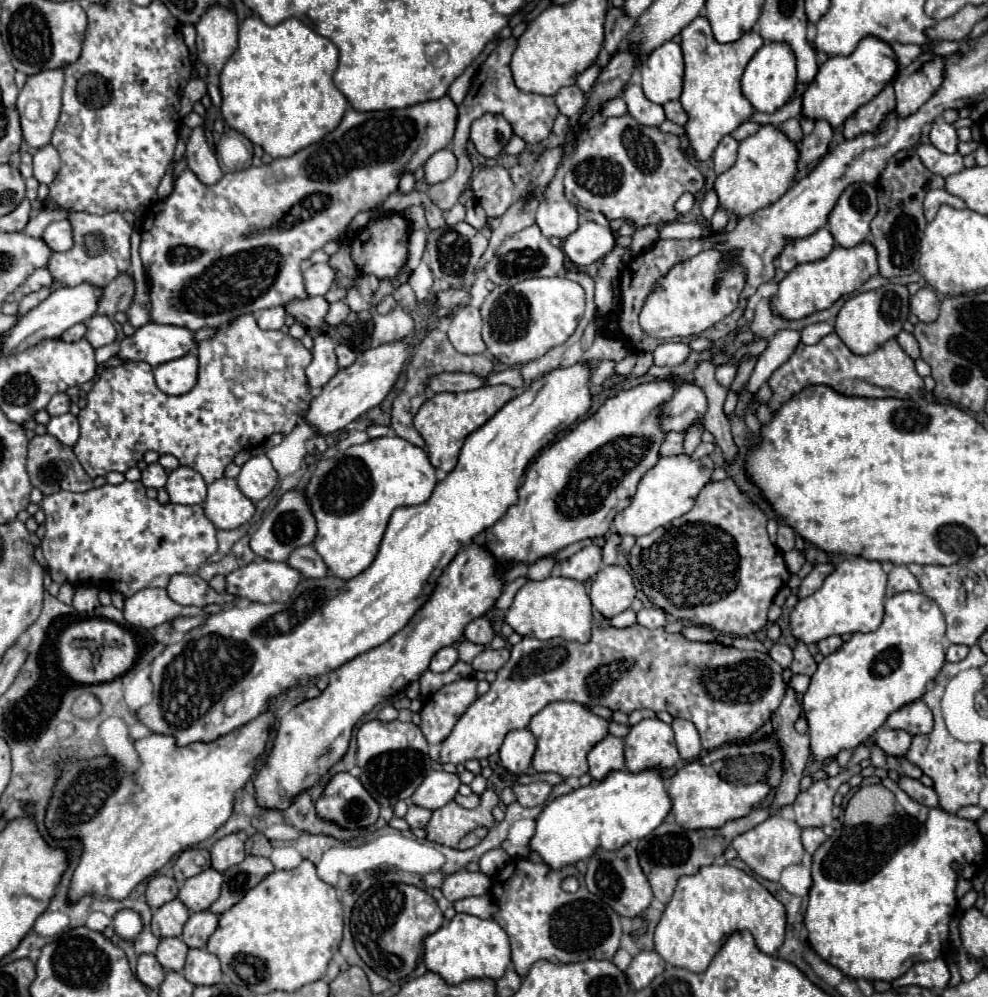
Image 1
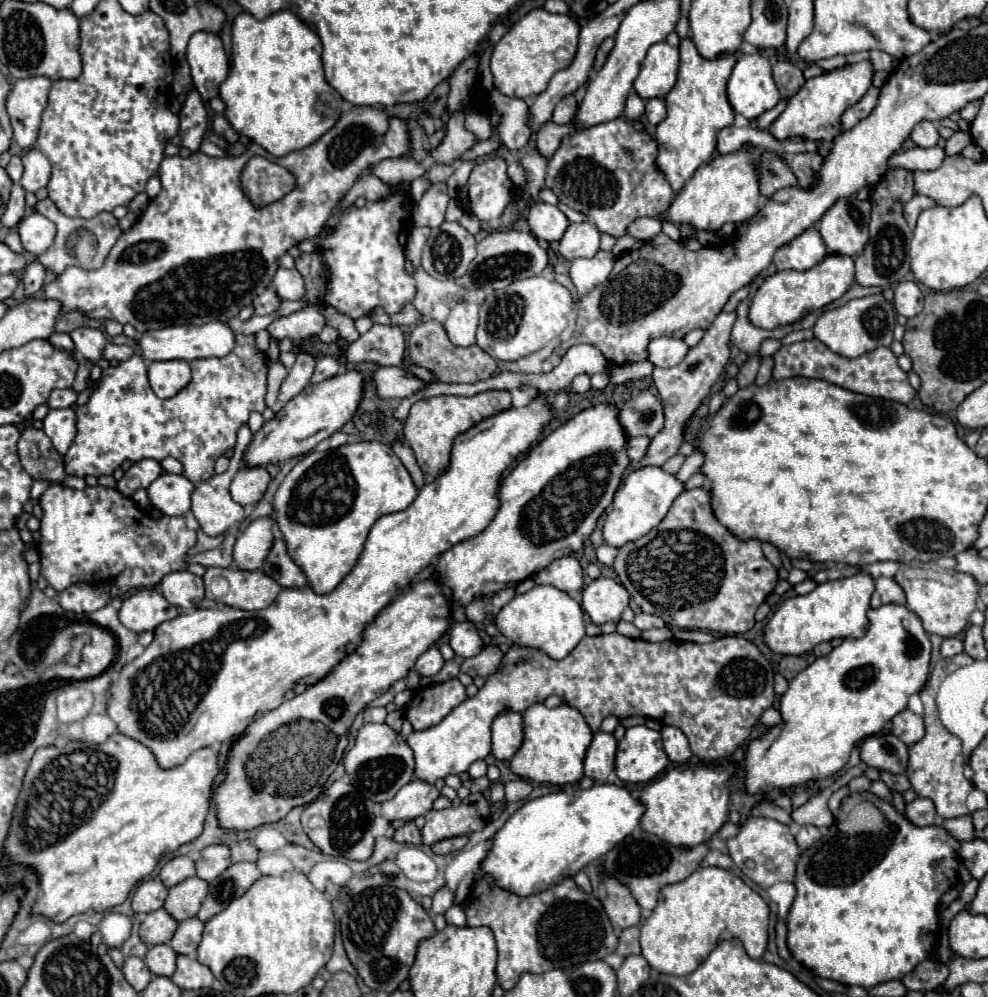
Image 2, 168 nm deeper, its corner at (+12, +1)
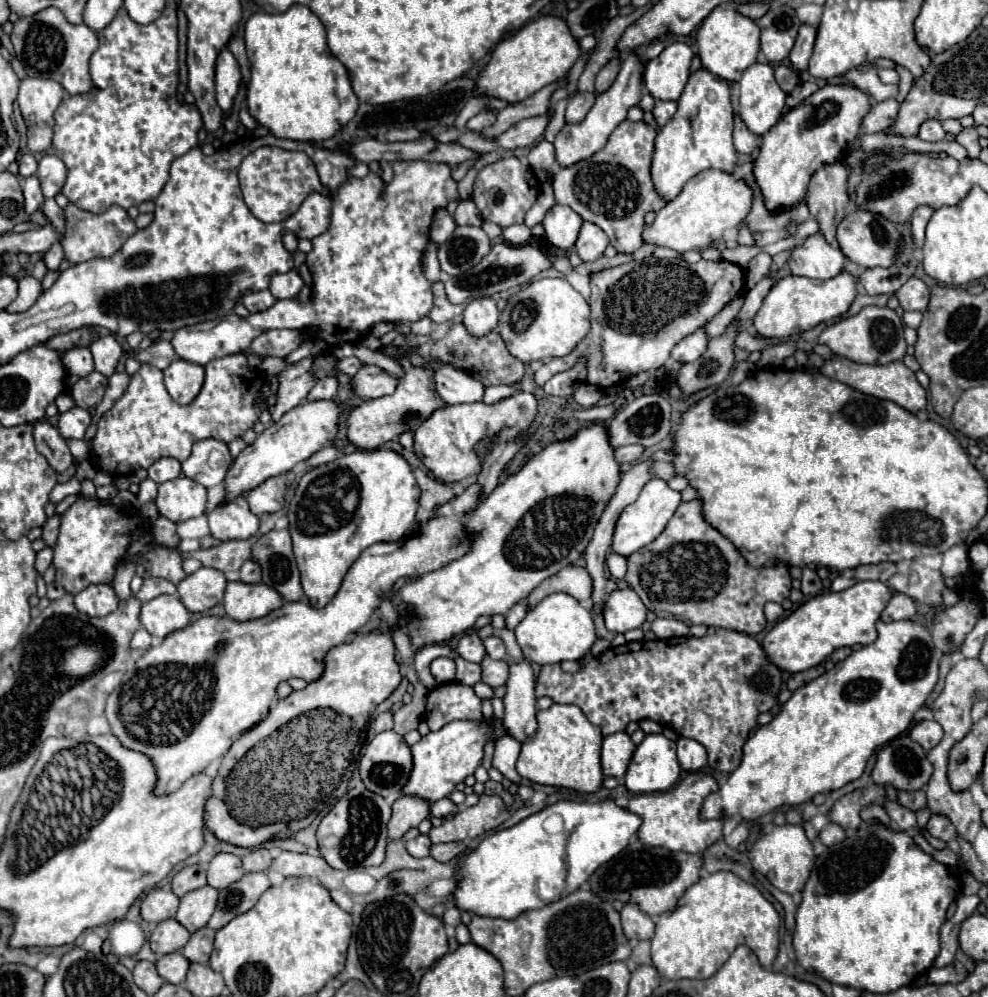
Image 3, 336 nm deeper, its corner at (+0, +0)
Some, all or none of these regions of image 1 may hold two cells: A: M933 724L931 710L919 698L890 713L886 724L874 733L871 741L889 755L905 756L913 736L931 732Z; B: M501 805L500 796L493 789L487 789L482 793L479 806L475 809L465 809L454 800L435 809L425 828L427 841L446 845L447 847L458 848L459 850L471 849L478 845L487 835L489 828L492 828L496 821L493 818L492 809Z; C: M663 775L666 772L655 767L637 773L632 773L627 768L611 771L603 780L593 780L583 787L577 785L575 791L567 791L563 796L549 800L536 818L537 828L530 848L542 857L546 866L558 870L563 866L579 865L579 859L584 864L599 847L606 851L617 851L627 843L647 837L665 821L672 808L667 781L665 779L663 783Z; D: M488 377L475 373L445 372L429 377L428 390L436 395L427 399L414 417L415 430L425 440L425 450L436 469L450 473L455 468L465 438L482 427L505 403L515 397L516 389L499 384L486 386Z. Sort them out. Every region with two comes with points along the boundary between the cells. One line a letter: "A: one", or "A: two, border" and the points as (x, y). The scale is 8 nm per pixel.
A: two, border (885, 725), (905, 730), (912, 736)
B: two, border (488, 828), (486, 826), (479, 826), (471, 830), (458, 843), (458, 847)
C: one
D: two, border (485, 386), (482, 385), (466, 391), (443, 391), (436, 393)

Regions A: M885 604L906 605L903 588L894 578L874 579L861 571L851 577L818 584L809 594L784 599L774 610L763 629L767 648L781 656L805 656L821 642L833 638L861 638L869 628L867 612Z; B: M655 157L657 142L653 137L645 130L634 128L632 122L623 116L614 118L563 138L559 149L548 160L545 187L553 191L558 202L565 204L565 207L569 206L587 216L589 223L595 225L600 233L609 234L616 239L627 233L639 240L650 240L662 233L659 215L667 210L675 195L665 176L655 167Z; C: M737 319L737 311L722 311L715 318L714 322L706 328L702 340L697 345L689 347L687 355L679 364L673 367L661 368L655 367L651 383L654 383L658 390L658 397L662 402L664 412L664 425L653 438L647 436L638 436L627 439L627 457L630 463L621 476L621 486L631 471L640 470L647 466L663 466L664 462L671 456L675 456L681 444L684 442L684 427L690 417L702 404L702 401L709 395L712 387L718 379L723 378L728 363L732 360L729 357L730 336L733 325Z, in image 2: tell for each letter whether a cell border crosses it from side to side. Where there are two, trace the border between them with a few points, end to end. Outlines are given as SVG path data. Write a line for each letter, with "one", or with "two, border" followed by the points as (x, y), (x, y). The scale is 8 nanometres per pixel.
A: two, border (875, 579), (875, 587), (869, 601), (870, 607)
B: two, border (657, 219), (650, 216), (637, 217), (626, 228), (626, 232)
C: two, border (650, 439), (645, 455), (640, 460), (630, 461)

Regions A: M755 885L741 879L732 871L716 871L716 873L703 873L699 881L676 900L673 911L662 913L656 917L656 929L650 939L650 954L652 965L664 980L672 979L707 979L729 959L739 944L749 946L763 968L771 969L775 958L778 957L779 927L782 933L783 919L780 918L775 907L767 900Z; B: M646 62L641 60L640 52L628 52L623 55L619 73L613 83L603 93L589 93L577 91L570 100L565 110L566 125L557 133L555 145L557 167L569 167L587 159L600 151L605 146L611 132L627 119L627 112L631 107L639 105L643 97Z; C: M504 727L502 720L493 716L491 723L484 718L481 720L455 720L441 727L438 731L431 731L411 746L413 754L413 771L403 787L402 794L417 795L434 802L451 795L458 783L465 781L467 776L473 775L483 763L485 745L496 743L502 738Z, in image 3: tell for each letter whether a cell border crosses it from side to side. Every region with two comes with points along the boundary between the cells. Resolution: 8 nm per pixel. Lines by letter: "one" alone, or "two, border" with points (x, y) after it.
A: one
B: two, border (596, 94), (594, 102), (586, 115), (579, 122), (566, 124)
C: one

